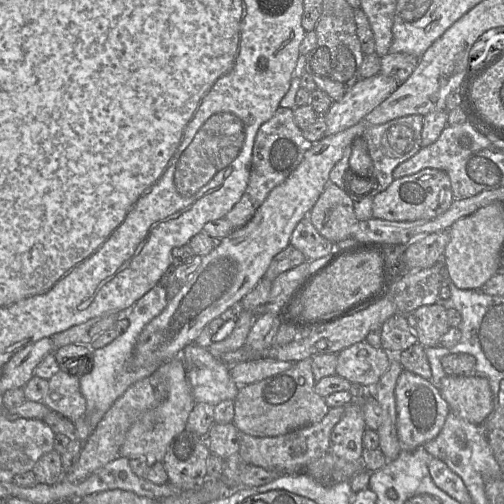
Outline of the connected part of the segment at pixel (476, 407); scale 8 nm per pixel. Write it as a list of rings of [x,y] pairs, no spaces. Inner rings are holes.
[[[448,375],[438,388],[450,410],[470,423],[482,424],[494,411],[489,381],[484,377]]]

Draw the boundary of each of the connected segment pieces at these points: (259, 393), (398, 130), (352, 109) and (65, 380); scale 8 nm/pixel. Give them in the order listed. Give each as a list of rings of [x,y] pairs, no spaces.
[[[312,358],[293,362],[292,366],[278,374],[258,382],[240,386],[234,399],[233,423],[240,432],[256,437],[272,437],[286,434],[290,431],[316,424],[329,411],[325,399],[314,390],[316,380],[312,371]]]
[[[413,114],[392,119],[379,125],[370,126],[362,135],[373,162],[373,186],[369,193],[374,197],[384,191],[394,180],[393,171],[402,162],[410,159],[422,148],[423,115]]]
[[[381,72],[360,78],[338,101],[333,101],[325,114],[326,135],[341,132],[358,122],[382,103],[399,84]]]
[[[60,369],[48,380],[48,390],[42,401],[73,423],[86,413],[86,400],[80,389],[80,378]]]

